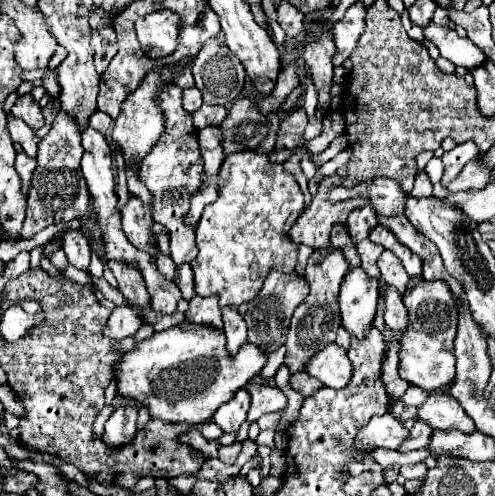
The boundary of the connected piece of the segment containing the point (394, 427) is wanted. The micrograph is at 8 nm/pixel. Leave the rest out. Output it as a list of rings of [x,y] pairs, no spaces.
[[[390,412],[382,416],[372,416],[370,422],[356,436],[358,450],[374,450],[374,448],[398,450],[398,446],[406,438],[408,430]]]

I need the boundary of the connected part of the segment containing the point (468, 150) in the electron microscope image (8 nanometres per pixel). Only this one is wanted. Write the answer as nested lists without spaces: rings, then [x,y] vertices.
[[[462,142],[462,144],[456,144],[456,148],[452,148],[450,152],[444,152],[444,176],[442,176],[442,186],[448,186],[454,176],[458,176],[458,172],[474,158],[478,156],[478,148],[472,144],[472,142]]]

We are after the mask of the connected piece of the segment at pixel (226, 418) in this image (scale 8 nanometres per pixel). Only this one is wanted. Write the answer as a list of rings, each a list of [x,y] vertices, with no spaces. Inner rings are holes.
[[[240,388],[230,402],[222,404],[216,410],[212,420],[222,428],[222,432],[236,432],[240,424],[246,420],[248,408],[250,408],[250,394],[244,388]]]

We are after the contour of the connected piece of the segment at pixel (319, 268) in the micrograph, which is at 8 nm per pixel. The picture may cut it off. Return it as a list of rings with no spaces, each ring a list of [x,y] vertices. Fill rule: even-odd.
[[[330,250],[330,254],[324,258],[322,252],[314,252],[308,258],[306,266],[306,282],[310,286],[310,294],[306,300],[294,310],[290,328],[286,334],[286,356],[284,356],[284,366],[288,366],[290,374],[302,372],[310,358],[320,352],[326,344],[332,344],[336,338],[336,330],[340,328],[340,310],[338,310],[338,290],[348,274],[350,264],[346,262],[344,254],[340,250]]]

